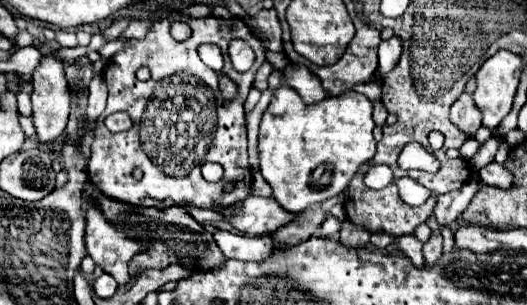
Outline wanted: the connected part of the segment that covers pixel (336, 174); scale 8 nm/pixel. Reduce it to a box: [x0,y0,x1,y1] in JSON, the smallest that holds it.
[257,85,375,213]

